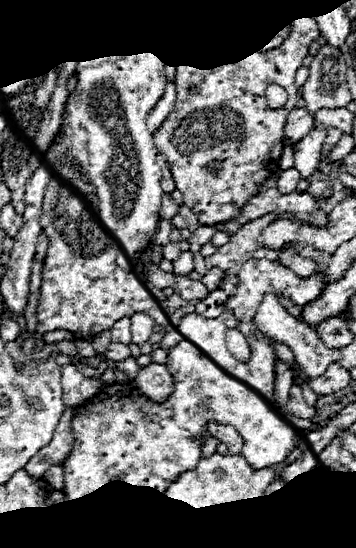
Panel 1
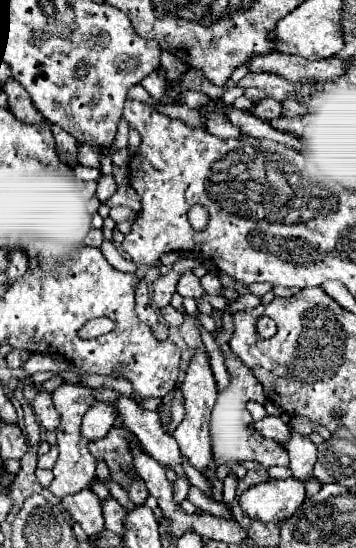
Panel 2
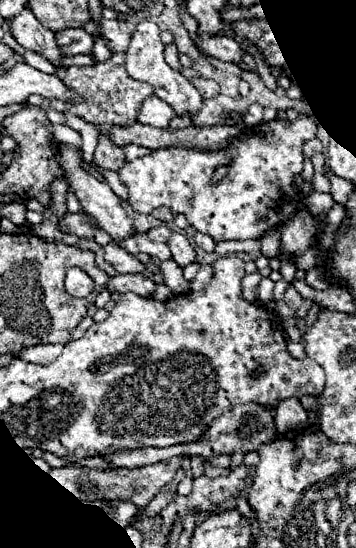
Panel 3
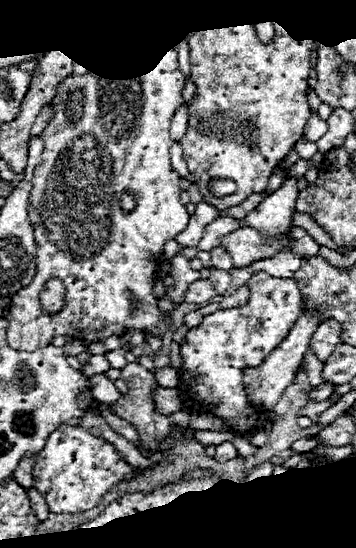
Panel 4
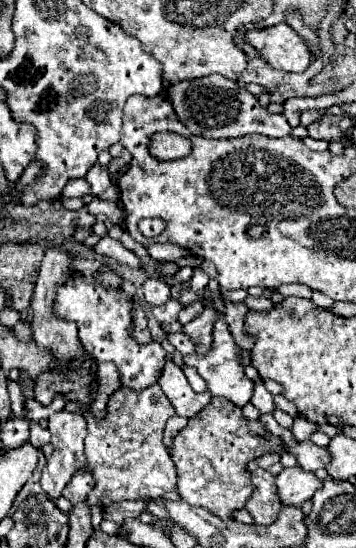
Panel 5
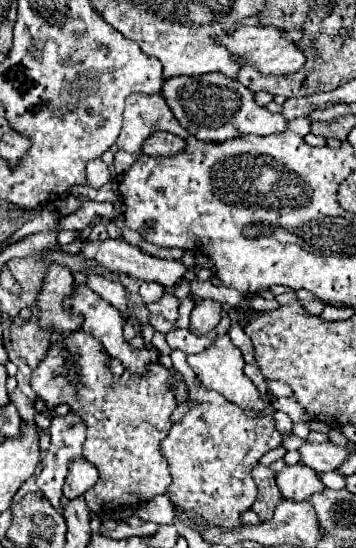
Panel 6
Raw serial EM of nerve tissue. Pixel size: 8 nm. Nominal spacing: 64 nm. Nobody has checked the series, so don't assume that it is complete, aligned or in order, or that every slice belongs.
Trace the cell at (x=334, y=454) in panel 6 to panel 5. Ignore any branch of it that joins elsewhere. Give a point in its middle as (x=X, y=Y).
(x=310, y=457)

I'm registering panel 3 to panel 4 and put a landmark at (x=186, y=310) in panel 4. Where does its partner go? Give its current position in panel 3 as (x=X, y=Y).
(x=206, y=249)

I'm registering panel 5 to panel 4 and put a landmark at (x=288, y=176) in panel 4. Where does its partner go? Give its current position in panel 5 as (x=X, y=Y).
(x=260, y=396)

